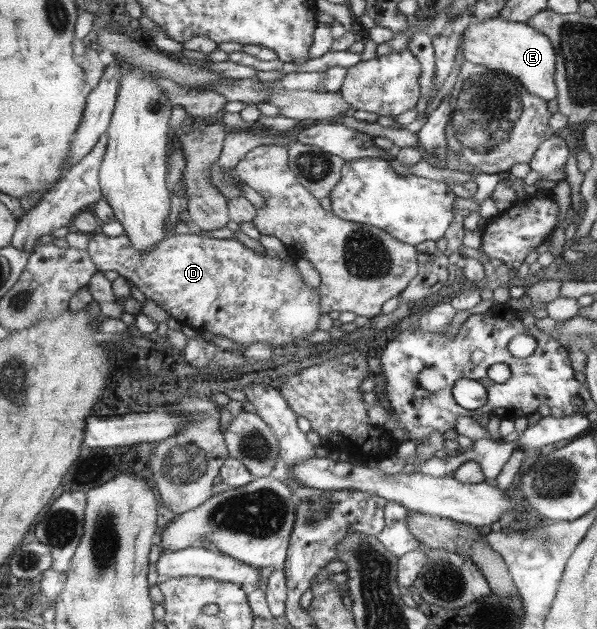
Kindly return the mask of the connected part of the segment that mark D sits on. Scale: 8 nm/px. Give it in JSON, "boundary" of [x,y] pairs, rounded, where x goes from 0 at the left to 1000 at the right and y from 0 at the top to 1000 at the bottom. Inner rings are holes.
{"boundary":[[[162,367],[161,370],[149,374],[149,386],[144,399],[152,405],[154,415],[161,420],[161,424],[168,432],[198,431],[204,440],[209,440],[221,453],[231,456],[231,459],[243,469],[245,475],[255,475],[265,486],[271,488],[271,491],[275,491],[285,504],[293,506],[302,515],[322,517],[322,520],[333,529],[352,528],[360,534],[374,533],[375,536],[392,541],[392,544],[402,547],[407,555],[429,544],[456,547],[457,553],[479,553],[486,548],[492,548],[491,541],[496,537],[514,539],[514,534],[519,529],[534,525],[533,504],[536,504],[538,494],[536,463],[529,458],[523,463],[524,456],[516,459],[516,456],[509,453],[506,437],[499,434],[499,428],[496,426],[496,410],[492,409],[486,409],[482,413],[476,415],[474,412],[469,412],[469,409],[449,399],[444,405],[425,401],[424,396],[412,393],[394,377],[367,380],[342,377],[335,372],[285,374],[285,377],[275,377],[275,380],[268,382],[265,388],[251,391],[248,397],[235,401],[235,397],[228,397],[228,394],[221,391],[221,385],[214,382],[214,375],[211,375],[211,372],[188,377],[174,372],[171,367]]]}

